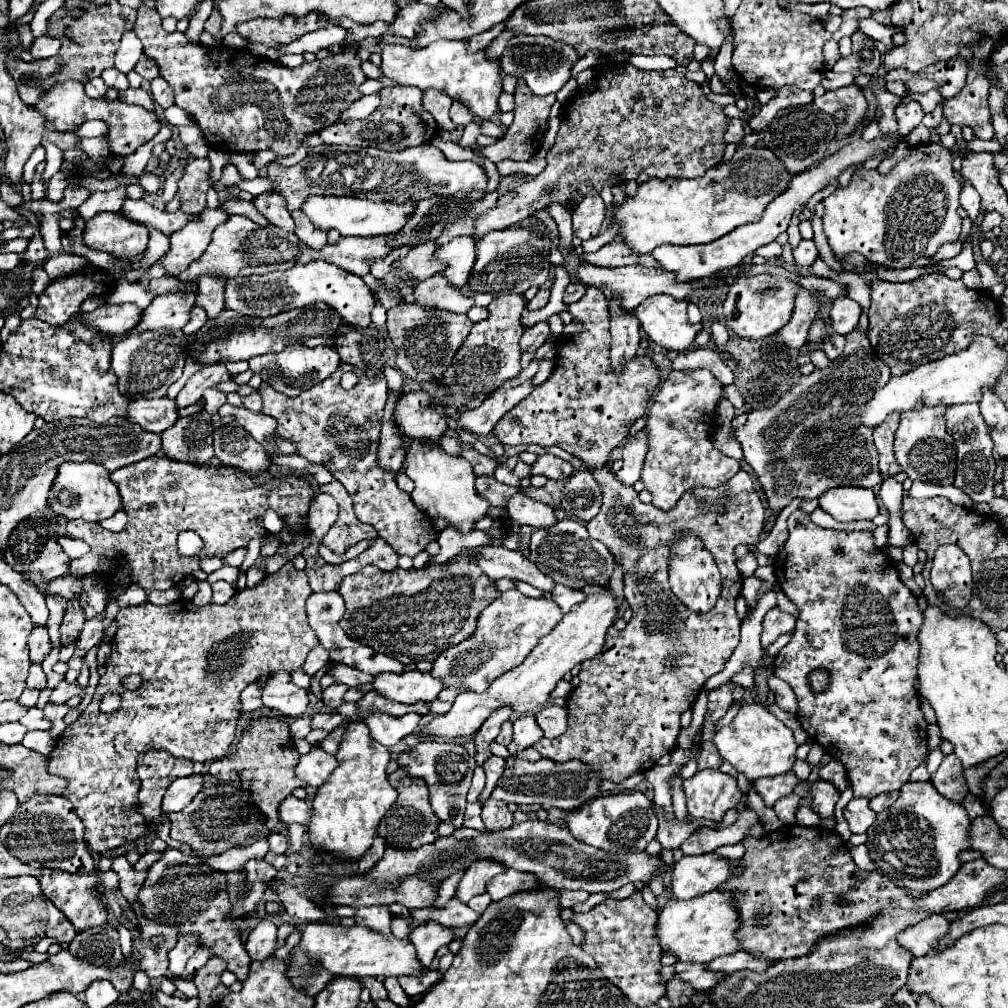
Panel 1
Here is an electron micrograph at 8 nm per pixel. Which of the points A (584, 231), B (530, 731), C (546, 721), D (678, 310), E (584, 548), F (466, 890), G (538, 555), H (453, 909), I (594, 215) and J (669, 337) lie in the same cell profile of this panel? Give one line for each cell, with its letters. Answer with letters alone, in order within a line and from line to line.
A I
B
C
D J
E G
F
H

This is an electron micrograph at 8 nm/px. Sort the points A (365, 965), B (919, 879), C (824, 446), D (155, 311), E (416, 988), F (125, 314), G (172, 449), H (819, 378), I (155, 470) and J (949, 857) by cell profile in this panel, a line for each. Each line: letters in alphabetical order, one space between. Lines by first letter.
A
B J
C H
D
E
F
G
I

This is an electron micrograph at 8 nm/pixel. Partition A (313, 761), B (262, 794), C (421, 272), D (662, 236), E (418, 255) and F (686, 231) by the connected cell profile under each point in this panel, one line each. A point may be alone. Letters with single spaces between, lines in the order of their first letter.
A
B
C E
D F

